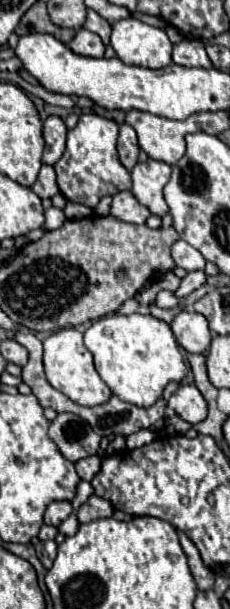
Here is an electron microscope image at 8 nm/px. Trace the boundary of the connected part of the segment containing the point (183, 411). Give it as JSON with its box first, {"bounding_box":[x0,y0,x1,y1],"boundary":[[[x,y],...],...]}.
{"bounding_box":[167,385,207,425],"boundary":[[[179,385],[179,389],[169,397],[167,405],[191,425],[207,417],[207,401],[195,385]]]}

